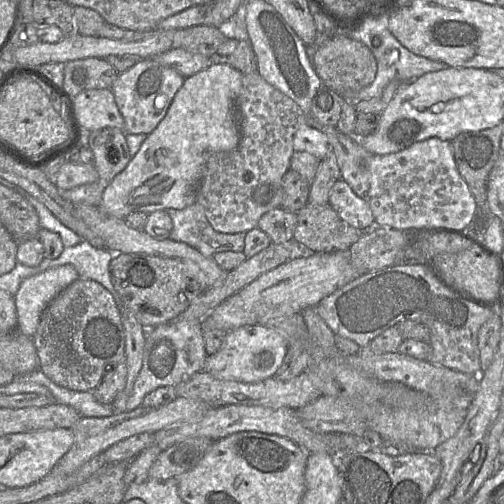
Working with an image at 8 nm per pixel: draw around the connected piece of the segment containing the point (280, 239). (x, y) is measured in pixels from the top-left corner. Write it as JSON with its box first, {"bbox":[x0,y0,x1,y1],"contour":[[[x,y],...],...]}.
{"bbox":[257,208,296,244],"contour":[[[276,208],[261,216],[257,228],[265,232],[272,243],[284,244],[292,241],[296,225],[296,212]]]}

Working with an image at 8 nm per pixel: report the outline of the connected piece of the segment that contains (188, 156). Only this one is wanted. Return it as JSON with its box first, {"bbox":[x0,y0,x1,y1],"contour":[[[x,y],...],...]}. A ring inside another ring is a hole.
{"bbox":[101,63,244,219],"contour":[[[212,63],[200,72],[186,77],[175,94],[165,117],[146,136],[137,154],[125,169],[106,184],[101,209],[108,215],[125,219],[133,212],[150,214],[158,210],[184,209],[196,202],[203,170],[209,158],[217,153],[235,150],[241,139],[236,100],[242,89],[244,74],[230,65]]]}

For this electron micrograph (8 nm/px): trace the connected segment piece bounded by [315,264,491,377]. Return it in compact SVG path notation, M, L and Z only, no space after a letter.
M394 265L361 275L323 298L315 308L335 335L354 341L361 350L366 349L376 336L403 321L420 321L430 331L432 353L427 362L478 377L481 373L478 332L490 317L491 310L476 305L472 298L465 298L447 286L429 265Z

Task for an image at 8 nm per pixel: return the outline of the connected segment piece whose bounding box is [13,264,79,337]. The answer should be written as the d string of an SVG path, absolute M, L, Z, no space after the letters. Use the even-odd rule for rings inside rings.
M69 264L49 268L24 279L13 297L17 330L25 336L33 337L43 310L77 279L78 272Z

